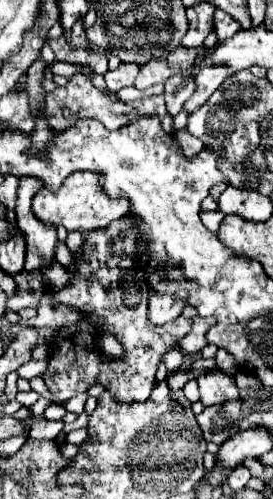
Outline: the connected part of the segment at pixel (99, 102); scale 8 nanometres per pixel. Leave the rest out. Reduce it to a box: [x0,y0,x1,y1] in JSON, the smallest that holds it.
[41,73,173,131]

